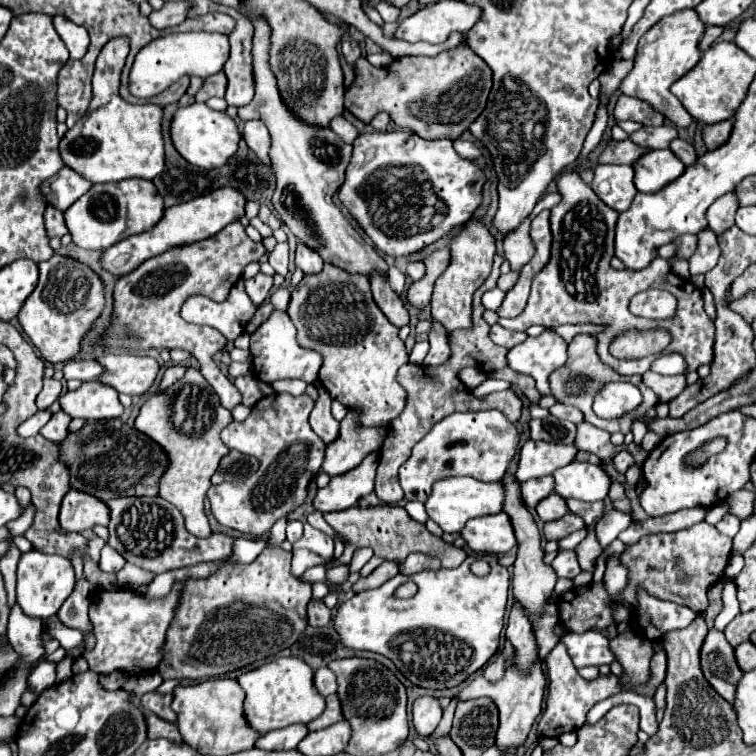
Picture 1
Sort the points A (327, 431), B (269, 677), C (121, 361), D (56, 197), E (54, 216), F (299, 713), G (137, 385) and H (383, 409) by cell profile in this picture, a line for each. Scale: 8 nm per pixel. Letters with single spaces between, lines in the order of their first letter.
A
B F
C G
D
E
H

